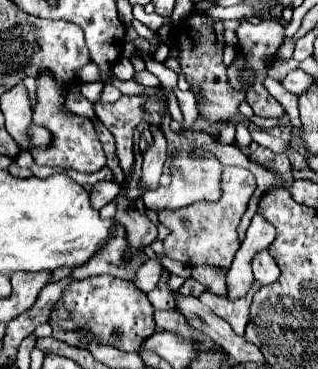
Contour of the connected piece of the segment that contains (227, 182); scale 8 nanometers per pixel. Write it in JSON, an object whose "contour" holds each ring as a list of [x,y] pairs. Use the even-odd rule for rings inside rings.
{"contour":[[[227,167],[223,175],[223,195],[219,201],[197,201],[189,207],[181,207],[177,211],[161,211],[159,221],[171,231],[165,245],[165,255],[185,265],[219,265],[229,267],[239,249],[237,227],[241,217],[245,215],[245,207],[249,205],[255,193],[255,177],[251,171],[241,167]],[[183,217],[189,219],[189,229],[183,227]]]}

